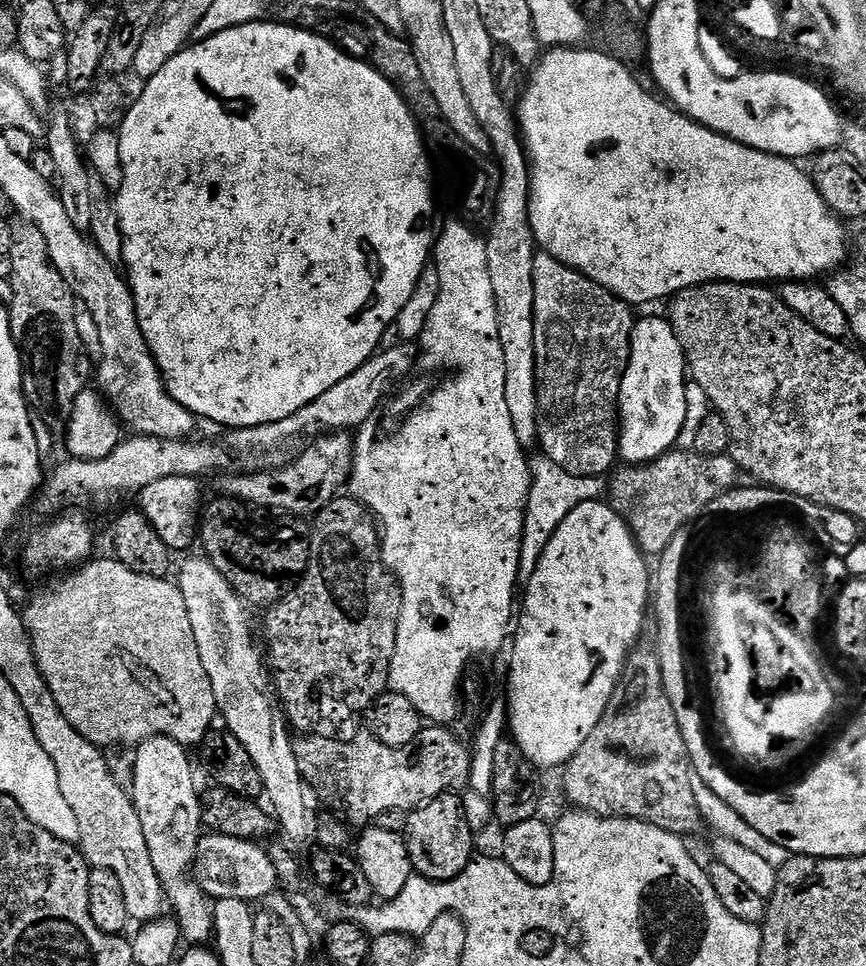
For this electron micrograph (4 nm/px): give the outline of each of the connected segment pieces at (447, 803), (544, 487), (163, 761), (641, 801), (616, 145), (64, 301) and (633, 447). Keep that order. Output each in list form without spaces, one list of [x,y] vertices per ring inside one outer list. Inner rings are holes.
[[[445,794],[416,809],[408,818],[406,830],[402,833],[408,843],[408,853],[415,875],[428,880],[453,880],[461,876],[474,858],[472,839],[474,833],[463,813],[463,802],[456,794]]]
[[[544,454],[531,461],[530,471],[534,483],[532,491],[528,493],[527,510],[524,512],[522,550],[519,558],[520,577],[524,580],[533,576],[542,551],[553,537],[554,530],[562,524],[563,518],[570,514],[570,510],[574,510],[574,507],[580,506],[582,502],[601,499],[608,490],[605,477],[570,474]]]
[[[152,736],[149,740],[144,741],[134,752],[136,765],[132,768],[130,795],[132,805],[136,808],[138,818],[142,822],[142,834],[146,834],[146,846],[150,850],[150,862],[154,862],[154,870],[158,874],[161,884],[164,885],[166,904],[176,923],[180,926],[181,937],[187,943],[189,940],[189,945],[204,946],[213,939],[216,931],[214,926],[216,913],[213,901],[200,888],[197,881],[192,878],[184,880],[193,871],[202,837],[202,796],[200,792],[196,793],[196,776],[192,773],[192,760],[188,757],[188,752],[189,749],[185,745],[174,742],[165,736]]]
[[[637,646],[632,649],[608,709],[602,714],[598,726],[594,726],[590,738],[586,738],[582,750],[578,750],[578,754],[568,761],[562,775],[564,792],[573,809],[587,810],[596,816],[607,816],[610,820],[640,820],[681,838],[689,838],[700,827],[705,827],[704,816],[698,810],[698,798],[694,798],[697,781],[694,779],[692,759],[688,757],[678,718],[664,689],[662,666],[655,647]]]
[[[587,46],[577,47],[553,47],[551,50],[545,51],[542,56],[542,61],[539,63],[536,74],[536,81],[528,88],[528,93],[520,102],[520,112],[518,108],[518,123],[520,126],[520,135],[522,143],[528,153],[530,167],[532,170],[532,207],[530,209],[532,214],[532,228],[535,230],[537,245],[543,251],[551,254],[554,258],[558,258],[558,262],[562,262],[566,266],[570,266],[574,270],[578,270],[586,278],[590,278],[594,282],[598,282],[598,286],[602,286],[606,290],[610,290],[618,299],[626,301],[626,303],[639,306],[639,304],[652,304],[655,300],[667,301],[669,298],[676,295],[676,293],[693,288],[699,284],[710,284],[713,282],[731,282],[733,284],[763,284],[765,286],[771,285],[771,280],[775,282],[787,282],[789,280],[802,280],[805,282],[815,281],[816,276],[820,276],[823,272],[832,274],[841,267],[840,264],[848,256],[848,236],[844,233],[846,227],[845,221],[837,216],[835,212],[829,207],[827,201],[824,200],[824,195],[816,189],[816,183],[812,181],[811,175],[807,171],[804,172],[799,167],[799,163],[793,162],[782,156],[771,156],[769,152],[759,152],[753,148],[747,148],[745,144],[740,144],[736,140],[731,140],[725,136],[719,136],[718,133],[710,131],[708,128],[691,120],[689,116],[685,116],[683,112],[672,107],[671,103],[665,102],[659,95],[651,96],[638,81],[635,80],[633,69],[617,60],[615,56],[609,54],[607,51],[591,52]]]
[[[24,222],[21,225],[16,228],[16,241],[10,257],[13,288],[10,315],[12,337],[24,364],[24,397],[41,425],[44,423],[63,433],[72,418],[78,396],[89,387],[88,379],[91,376],[93,379],[94,360],[86,346],[82,346],[82,338],[78,338],[78,301],[52,264],[46,238],[33,224]]]
[[[663,315],[648,316],[637,319],[636,327],[632,329],[632,349],[628,359],[628,369],[620,387],[620,451],[619,459],[625,465],[635,466],[648,464],[673,451],[679,442],[679,436],[685,430],[685,424],[690,415],[690,396],[684,385],[686,380],[686,361],[684,351],[674,334],[671,324]]]

